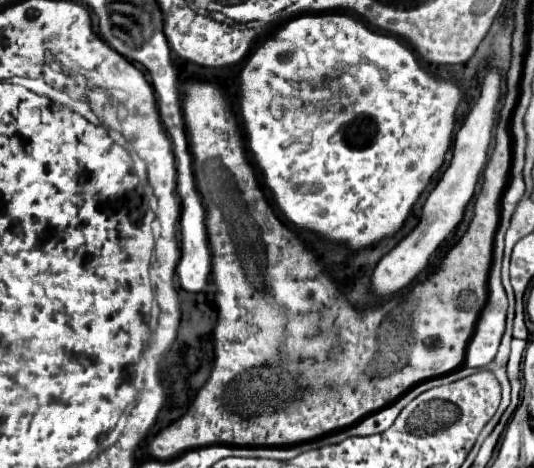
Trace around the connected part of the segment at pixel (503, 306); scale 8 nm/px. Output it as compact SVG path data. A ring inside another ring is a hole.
M491 265L489 275L489 299L485 309L479 315L477 331L469 343L465 365L467 367L485 367L497 355L503 331L505 331L505 317L507 317L507 295L501 285L499 275Z

